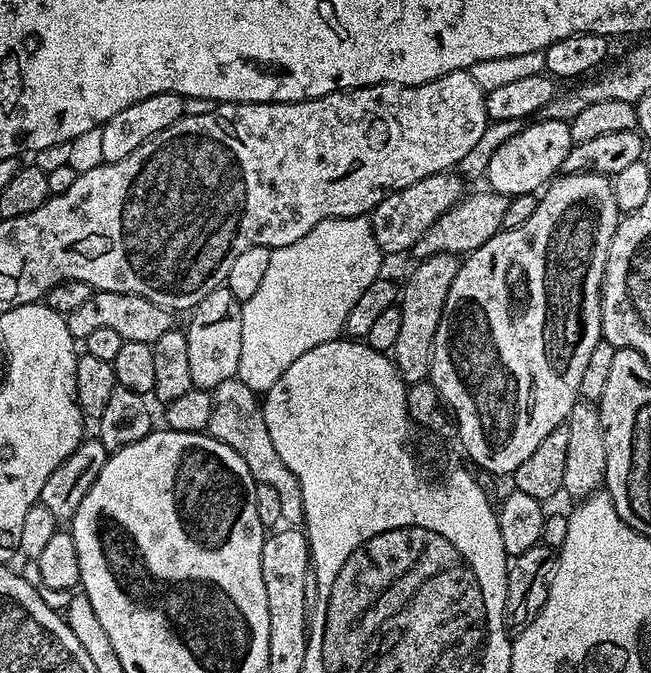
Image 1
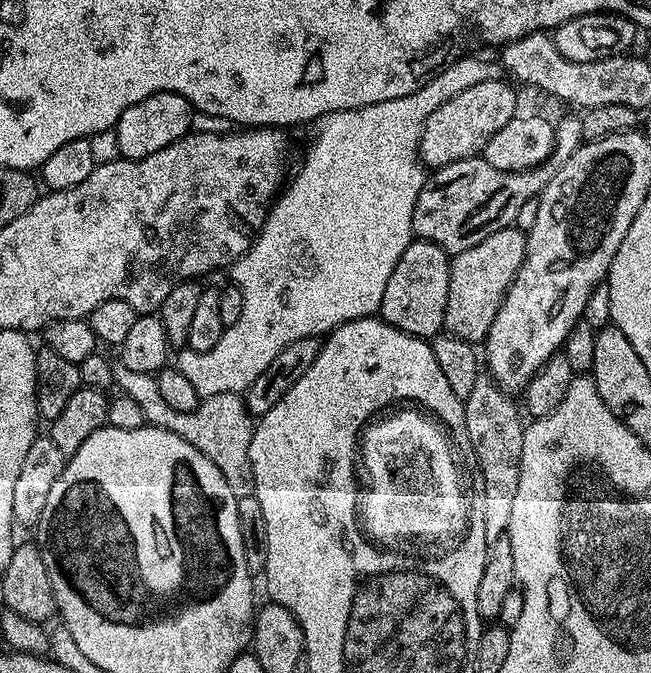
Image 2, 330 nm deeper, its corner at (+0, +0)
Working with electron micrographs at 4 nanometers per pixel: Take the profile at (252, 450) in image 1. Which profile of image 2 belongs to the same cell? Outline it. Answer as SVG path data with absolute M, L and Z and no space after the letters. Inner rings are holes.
M121 366L117 367L114 373L115 383L118 386L120 384L119 391L132 398L134 402L138 402L138 407L142 410L145 421L151 427L164 428L167 432L178 434L186 442L190 442L190 446L194 446L202 454L206 454L206 458L210 458L210 462L214 462L214 466L218 466L218 470L222 470L222 478L226 478L226 486L230 486L230 490L234 490L236 497L253 495L256 483L250 466L250 438L254 427L254 417L249 412L245 397L241 393L219 392L213 396L206 396L201 399L200 404L193 412L183 412L182 410L174 410L174 406L168 405L166 398L162 398L153 373L132 373Z

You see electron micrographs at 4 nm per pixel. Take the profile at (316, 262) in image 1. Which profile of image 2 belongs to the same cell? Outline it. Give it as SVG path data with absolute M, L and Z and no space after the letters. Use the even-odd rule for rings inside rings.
M465 54L453 64L446 65L430 78L430 82L426 82L426 86L414 90L414 94L406 94L402 98L390 98L386 102L378 102L361 108L331 112L319 121L320 133L317 134L316 141L309 146L308 157L305 158L300 173L293 178L292 185L286 192L281 191L275 197L272 207L264 217L263 226L255 233L247 252L243 252L236 263L231 265L231 283L240 288L244 299L242 314L238 322L225 327L222 338L218 338L218 342L210 350L195 352L184 346L177 351L180 353L177 354L176 360L174 356L174 366L182 370L182 375L194 385L194 390L198 390L202 398L219 392L247 393L254 378L258 378L258 374L262 374L266 366L270 366L270 362L274 362L274 358L278 358L278 354L282 354L282 350L290 346L290 342L298 342L298 338L310 338L311 336L320 338L340 327L341 324L351 320L363 320L379 313L382 294L386 294L386 282L390 282L390 274L394 274L394 266L398 266L398 258L402 258L402 250L406 250L406 246L414 239L412 230L414 206L418 202L418 194L423 190L426 179L426 168L420 158L420 139L424 137L424 123L430 118L430 114L434 114L434 110L438 110L438 106L442 106L442 102L450 102L450 98L462 94L462 90L470 90L470 86L478 86L478 82L501 79L502 68L499 63L491 64L490 61L483 60L482 57L476 55L480 54Z

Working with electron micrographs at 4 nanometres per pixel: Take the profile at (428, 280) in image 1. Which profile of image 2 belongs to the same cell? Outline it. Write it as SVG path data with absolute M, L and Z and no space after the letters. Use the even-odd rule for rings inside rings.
M509 226L482 238L478 246L462 250L451 257L450 294L446 298L445 329L451 335L476 346L487 337L508 288L514 282L526 258L528 237L516 227Z

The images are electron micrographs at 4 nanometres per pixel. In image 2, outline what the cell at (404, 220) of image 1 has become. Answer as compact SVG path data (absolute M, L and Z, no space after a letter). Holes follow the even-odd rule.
M572 115L575 116L564 116L560 121L558 119L555 121L556 141L552 147L552 153L541 164L525 172L503 172L490 166L490 162L486 162L480 156L472 156L469 160L459 160L444 168L435 169L425 179L424 188L418 194L418 202L414 206L412 219L413 233L421 240L434 242L447 253L455 254L462 250L470 250L470 246L478 246L482 238L490 238L490 234L512 226L521 205L530 198L539 197L544 187L550 182L550 178L554 178L554 174L558 174L558 170L562 170L562 166L566 166L566 162L570 162L572 155L580 149L584 140L582 120L579 115Z

